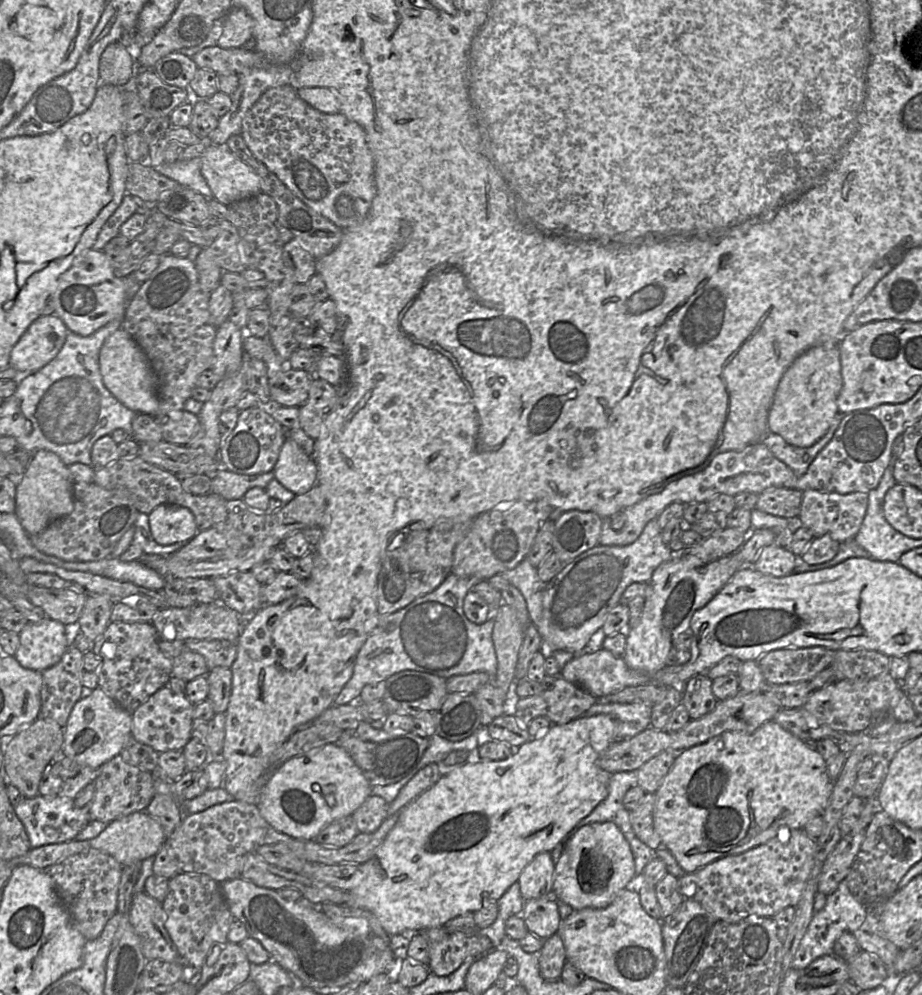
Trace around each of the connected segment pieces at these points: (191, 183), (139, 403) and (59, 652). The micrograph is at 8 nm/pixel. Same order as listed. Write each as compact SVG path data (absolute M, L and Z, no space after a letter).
M201 157L190 160L177 160L154 168L158 173L175 180L183 187L190 188L207 199L215 199L205 178L201 173Z
M120 328L105 340L99 364L103 383L117 400L136 413L156 416L159 401L155 375L145 353L128 332Z
M46 618L40 623L28 622L19 633L20 641L15 658L21 666L39 672L54 666L67 649L65 630L66 626L63 623L51 618Z

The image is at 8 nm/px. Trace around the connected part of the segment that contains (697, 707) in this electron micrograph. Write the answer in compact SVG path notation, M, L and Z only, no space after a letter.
M706 673L696 675L683 687L682 702L692 720L699 719L714 710L718 700L712 692L713 680Z

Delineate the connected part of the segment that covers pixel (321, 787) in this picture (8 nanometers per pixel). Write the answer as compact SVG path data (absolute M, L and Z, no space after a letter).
M326 744L290 758L262 788L256 806L278 832L314 840L331 822L351 816L371 795L372 786L350 755L336 744Z

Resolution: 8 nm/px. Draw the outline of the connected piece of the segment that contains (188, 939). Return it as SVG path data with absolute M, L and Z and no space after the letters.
M179 873L169 879L168 894L161 904L166 915L165 928L172 942L188 967L197 972L209 952L227 942L228 932L235 920L220 884L205 874Z

